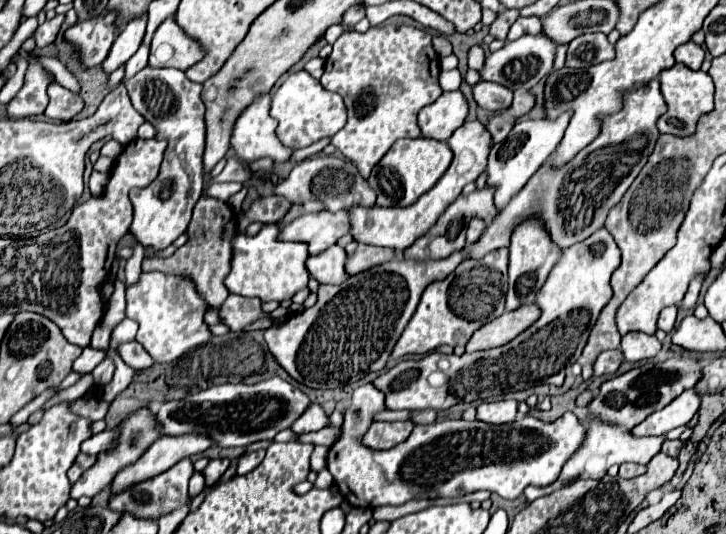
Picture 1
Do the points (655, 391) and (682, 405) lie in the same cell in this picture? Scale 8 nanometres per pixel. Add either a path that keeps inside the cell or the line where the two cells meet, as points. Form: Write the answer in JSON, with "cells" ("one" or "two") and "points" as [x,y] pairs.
{"cells":"two","points":[[630,431],[637,424],[644,422],[645,418],[649,417],[649,414],[662,410],[662,407],[668,406],[684,391],[693,389]]}

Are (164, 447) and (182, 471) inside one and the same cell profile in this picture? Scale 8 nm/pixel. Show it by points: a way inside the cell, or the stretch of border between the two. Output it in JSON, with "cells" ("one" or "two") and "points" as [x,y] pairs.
{"cells":"two","points":[[112,495],[128,490],[131,486],[140,484],[145,480],[150,480],[166,472],[169,468],[175,466],[177,462],[190,458]]}

